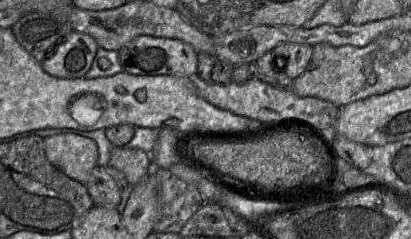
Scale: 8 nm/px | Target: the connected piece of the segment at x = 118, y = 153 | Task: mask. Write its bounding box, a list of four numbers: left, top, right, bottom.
[109,147,150,185]

